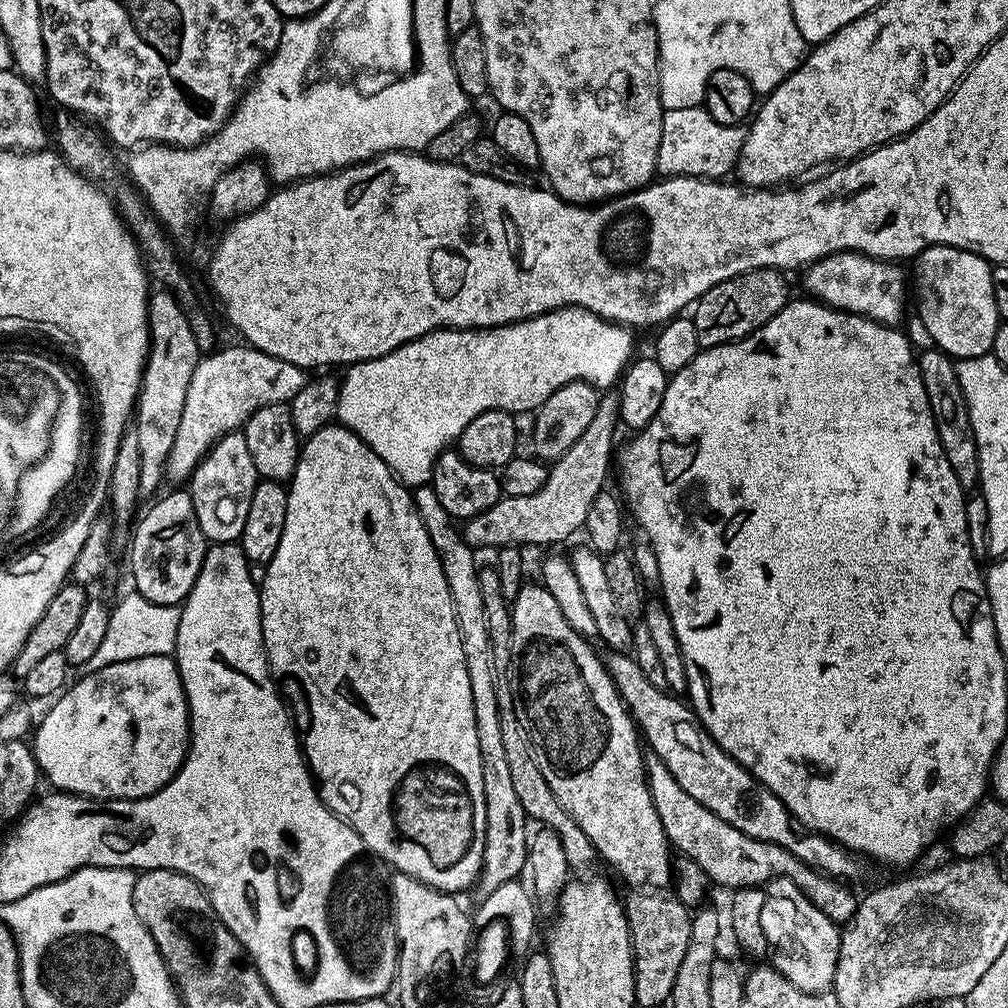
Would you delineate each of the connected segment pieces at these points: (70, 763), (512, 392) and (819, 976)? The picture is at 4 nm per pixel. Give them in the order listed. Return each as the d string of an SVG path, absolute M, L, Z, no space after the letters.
M147 656L146 658L134 658L133 660L127 660L126 662L114 662L110 666L102 666L102 670L98 670L97 672L89 672L81 675L81 677L81 680L78 681L77 684L69 683L67 687L65 687L63 691L61 691L59 695L57 695L55 699L51 701L51 704L53 703L52 709L50 709L49 712L41 718L41 720L39 717L38 723L35 725L34 735L30 740L30 747L36 754L36 766L37 769L39 769L39 771L42 773L43 779L45 776L45 778L52 783L51 787L53 789L62 792L73 792L75 796L88 796L91 800L141 800L147 796L153 796L154 793L156 793L158 790L162 790L168 783L171 782L171 780L176 777L178 770L184 765L184 759L188 753L188 745L190 743L190 733L188 731L188 699L184 693L182 678L180 677L180 671L178 670L175 659L173 659L172 656Z
M559 308L546 314L538 314L529 320L519 320L497 328L440 328L437 332L427 332L422 338L414 338L410 342L398 346L390 354L351 365L345 371L348 373L340 380L340 397L336 403L335 419L354 434L358 434L358 438L362 438L362 442L366 442L366 446L370 446L370 450L374 450L374 454L378 454L378 458L382 458L382 462L386 462L386 466L395 474L401 484L412 490L423 488L432 479L434 462L449 446L455 445L459 441L462 430L466 430L466 426L470 426L470 422L474 422L474 418L478 418L478 414L499 408L513 414L535 413L536 409L544 405L546 398L550 398L550 394L554 394L554 390L575 380L585 380L587 384L593 384L598 390L611 389L608 387L611 384L613 387L619 381L620 377L624 375L625 368L633 359L632 336L634 336L633 329L613 324L611 320L604 320L598 314L585 308Z
M779 876L776 880L771 880L764 888L766 903L762 906L762 927L766 933L766 942L770 953L770 963L781 974L782 978L794 982L798 990L803 992L826 992L831 989L834 982L834 974L838 966L838 950L840 949L841 929L790 882L790 878Z

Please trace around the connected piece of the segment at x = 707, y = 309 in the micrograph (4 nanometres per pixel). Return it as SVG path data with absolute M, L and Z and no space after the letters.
M775 268L750 270L714 286L700 297L694 305L694 319L701 349L741 340L778 315L790 300L784 276L783 271Z

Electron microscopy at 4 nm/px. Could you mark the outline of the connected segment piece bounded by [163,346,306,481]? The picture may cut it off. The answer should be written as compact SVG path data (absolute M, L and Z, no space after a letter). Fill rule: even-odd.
M251 346L244 348L223 348L201 355L198 366L194 370L194 378L190 378L190 390L186 390L186 406L182 406L182 419L178 422L178 434L174 434L174 446L170 446L168 460L164 463L163 475L168 480L187 481L192 471L202 462L202 458L212 449L216 441L228 432L243 429L244 424L252 417L254 410L267 404L288 404L302 390L306 379L305 369L294 366L294 362L282 362L282 358L274 358L262 350Z

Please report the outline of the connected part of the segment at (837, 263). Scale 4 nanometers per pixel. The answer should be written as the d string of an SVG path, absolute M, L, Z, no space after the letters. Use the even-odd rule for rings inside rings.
M835 252L814 261L803 269L804 288L811 299L841 312L852 312L879 324L899 325L904 316L904 299L908 288L904 285L904 272L899 263L867 256L861 252Z

